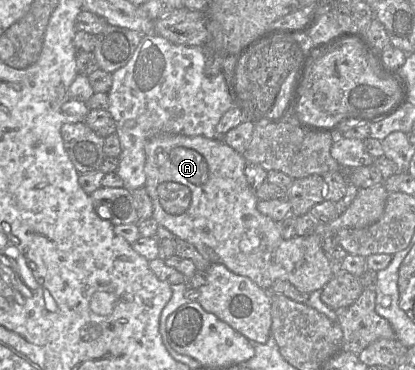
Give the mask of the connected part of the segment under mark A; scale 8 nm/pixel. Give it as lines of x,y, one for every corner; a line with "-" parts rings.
158,134
147,141
144,187
152,202
152,218
175,237
191,243
211,264
223,264
233,273
248,277
264,290
268,290
275,281
289,282
299,291
308,294
322,290
336,269
323,250
324,235
335,235
342,228
365,228
378,221
384,212
388,196
384,185
359,189
348,209
330,223
320,226
318,232
284,239
279,223
257,210
258,199
246,179
246,161
243,155
221,138

